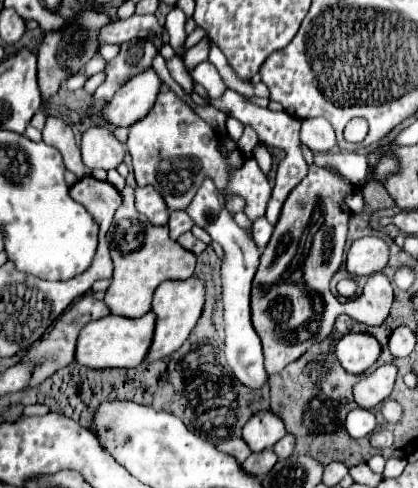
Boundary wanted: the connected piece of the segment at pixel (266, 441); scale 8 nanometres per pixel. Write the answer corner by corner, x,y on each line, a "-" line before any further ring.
273,411
255,413
243,427
243,441
249,445
251,453
271,449
281,435
285,435
285,425

